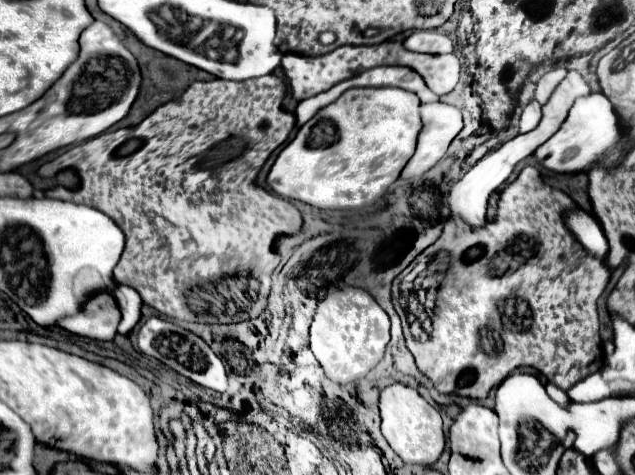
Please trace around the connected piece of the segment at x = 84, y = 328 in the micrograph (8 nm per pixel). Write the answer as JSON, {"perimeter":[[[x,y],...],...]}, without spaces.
{"perimeter":[[[97,293],[81,307],[77,315],[59,321],[59,327],[97,341],[111,341],[117,333],[119,321],[121,311],[117,301],[109,293]]]}

